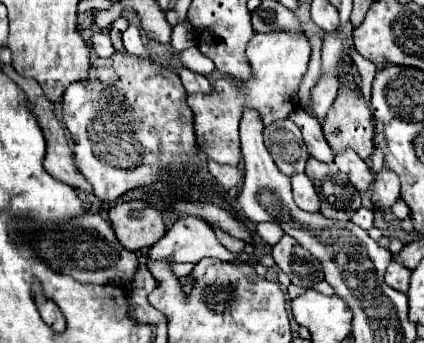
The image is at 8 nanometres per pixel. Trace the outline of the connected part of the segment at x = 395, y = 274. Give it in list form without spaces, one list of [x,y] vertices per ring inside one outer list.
[[[392,262],[384,272],[384,282],[394,290],[408,290],[408,268],[398,262]]]

